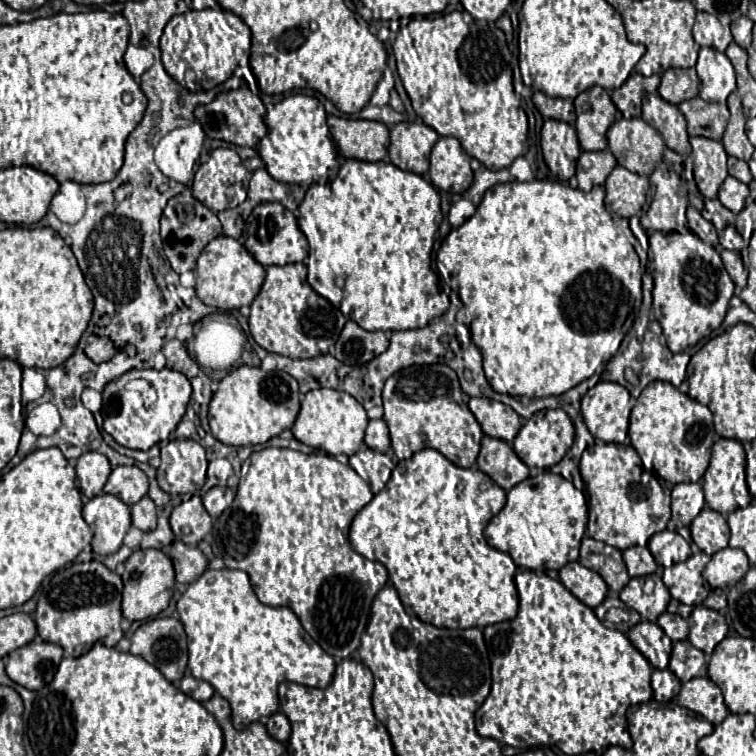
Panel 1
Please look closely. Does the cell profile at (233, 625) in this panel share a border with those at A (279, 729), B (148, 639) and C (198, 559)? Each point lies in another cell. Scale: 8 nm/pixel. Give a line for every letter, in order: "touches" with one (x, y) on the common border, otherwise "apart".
A: touches (270, 714)
B: touches (186, 640)
C: touches (198, 576)

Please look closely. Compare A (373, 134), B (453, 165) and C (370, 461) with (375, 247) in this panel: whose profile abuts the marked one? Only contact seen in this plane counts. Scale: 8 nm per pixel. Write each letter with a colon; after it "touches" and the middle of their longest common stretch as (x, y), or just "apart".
A: touches (364, 160)
B: touches (433, 184)
C: apart

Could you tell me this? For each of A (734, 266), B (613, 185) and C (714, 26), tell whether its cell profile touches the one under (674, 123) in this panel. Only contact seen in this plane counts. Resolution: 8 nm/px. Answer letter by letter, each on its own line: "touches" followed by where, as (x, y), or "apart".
A: apart
B: apart
C: apart

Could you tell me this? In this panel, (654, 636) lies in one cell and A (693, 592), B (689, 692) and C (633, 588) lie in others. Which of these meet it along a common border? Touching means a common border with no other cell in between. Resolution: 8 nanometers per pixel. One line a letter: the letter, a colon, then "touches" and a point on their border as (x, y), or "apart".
A: apart
B: apart
C: touches (649, 621)

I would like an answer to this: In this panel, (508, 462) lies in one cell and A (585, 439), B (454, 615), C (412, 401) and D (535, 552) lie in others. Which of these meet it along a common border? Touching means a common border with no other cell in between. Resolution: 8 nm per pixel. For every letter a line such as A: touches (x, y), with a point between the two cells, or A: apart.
A: apart
B: touches (492, 479)
C: touches (479, 449)
D: touches (518, 482)

